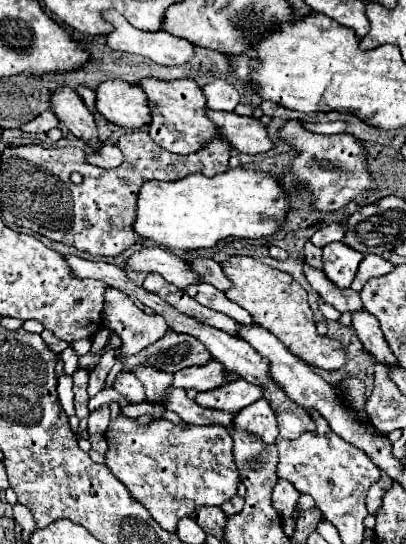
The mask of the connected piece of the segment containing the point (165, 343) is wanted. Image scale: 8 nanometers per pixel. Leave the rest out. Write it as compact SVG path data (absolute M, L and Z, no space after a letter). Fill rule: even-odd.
M168 332L158 342L144 348L140 354L124 360L122 372L132 372L138 364L150 364L164 372L174 372L174 366L202 366L210 362L212 356L196 338L188 334Z

